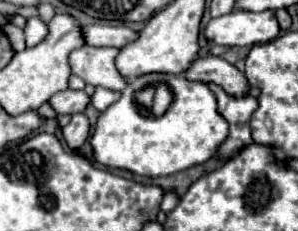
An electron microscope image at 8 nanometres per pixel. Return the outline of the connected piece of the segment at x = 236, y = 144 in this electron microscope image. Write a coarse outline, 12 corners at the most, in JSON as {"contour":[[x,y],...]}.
{"contour":[[207,84],[219,112],[229,122],[229,138],[219,156],[231,158],[251,144],[251,114],[259,102],[253,96],[233,98],[217,84]]}

